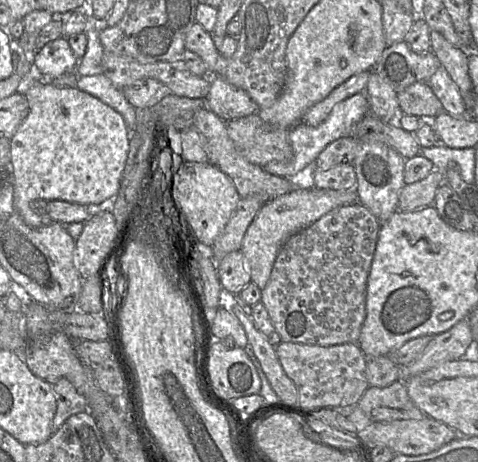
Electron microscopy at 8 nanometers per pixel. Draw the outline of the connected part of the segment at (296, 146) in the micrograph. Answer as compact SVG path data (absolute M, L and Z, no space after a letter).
M365 92L357 93L334 105L327 118L318 126L312 127L303 122L297 123L289 129L289 139L293 150L293 157L289 161L271 161L264 170L275 176L284 177L299 188L313 188L313 174L316 171L315 160L323 149L333 141L351 137L352 126L369 112L369 100Z

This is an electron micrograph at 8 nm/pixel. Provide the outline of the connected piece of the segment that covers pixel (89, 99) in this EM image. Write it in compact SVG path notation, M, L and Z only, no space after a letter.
M18 40L11 41L11 50L12 50L12 63L13 63L13 73L16 73L22 79L24 79L24 85L21 89L21 93L26 97L29 104L29 112L26 118L18 127L17 131L10 139L10 150L11 150L11 182L14 188L13 202L15 209L22 215L22 213L27 217L28 220L38 221L42 219L41 215L34 212L30 203L35 199L43 199L46 201L51 200L63 200L72 203L83 204L87 206L98 206L98 205L109 205L111 200L117 195L120 188L120 181L122 177L123 170L126 165L126 160L129 153L129 143L131 133L120 113L114 110L112 107L108 106L102 102L97 97L84 92L74 87L66 86L56 86L49 80L43 80L39 74L34 74L34 65L33 59L27 57L23 50L18 44Z

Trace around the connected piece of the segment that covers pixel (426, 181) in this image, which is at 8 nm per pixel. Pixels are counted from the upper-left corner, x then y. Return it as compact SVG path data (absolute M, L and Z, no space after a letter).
M434 169L424 179L405 184L399 192L398 211L412 212L432 205L437 189L443 182L443 173Z

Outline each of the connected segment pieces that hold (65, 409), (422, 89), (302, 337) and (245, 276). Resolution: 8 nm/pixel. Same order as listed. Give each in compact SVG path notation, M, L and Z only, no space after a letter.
M66 378L59 379L52 385L52 389L57 402L56 413L52 421L54 434L70 416L87 411L87 402Z
M415 82L397 93L400 112L432 120L444 111L440 100L426 82Z
M353 203L331 210L285 241L261 295L281 341L319 346L358 342L366 318L367 279L380 225L370 210Z
M241 250L228 253L219 263L217 274L222 288L232 294L239 294L251 282Z

